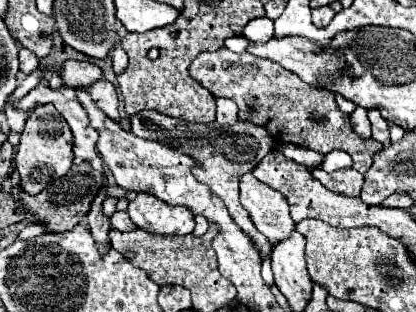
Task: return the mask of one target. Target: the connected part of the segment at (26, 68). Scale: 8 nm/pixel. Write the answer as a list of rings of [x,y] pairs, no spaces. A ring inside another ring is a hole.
[[[27,49],[19,51],[19,71],[23,75],[29,75],[37,65],[39,65],[39,59],[31,51],[27,51]]]

